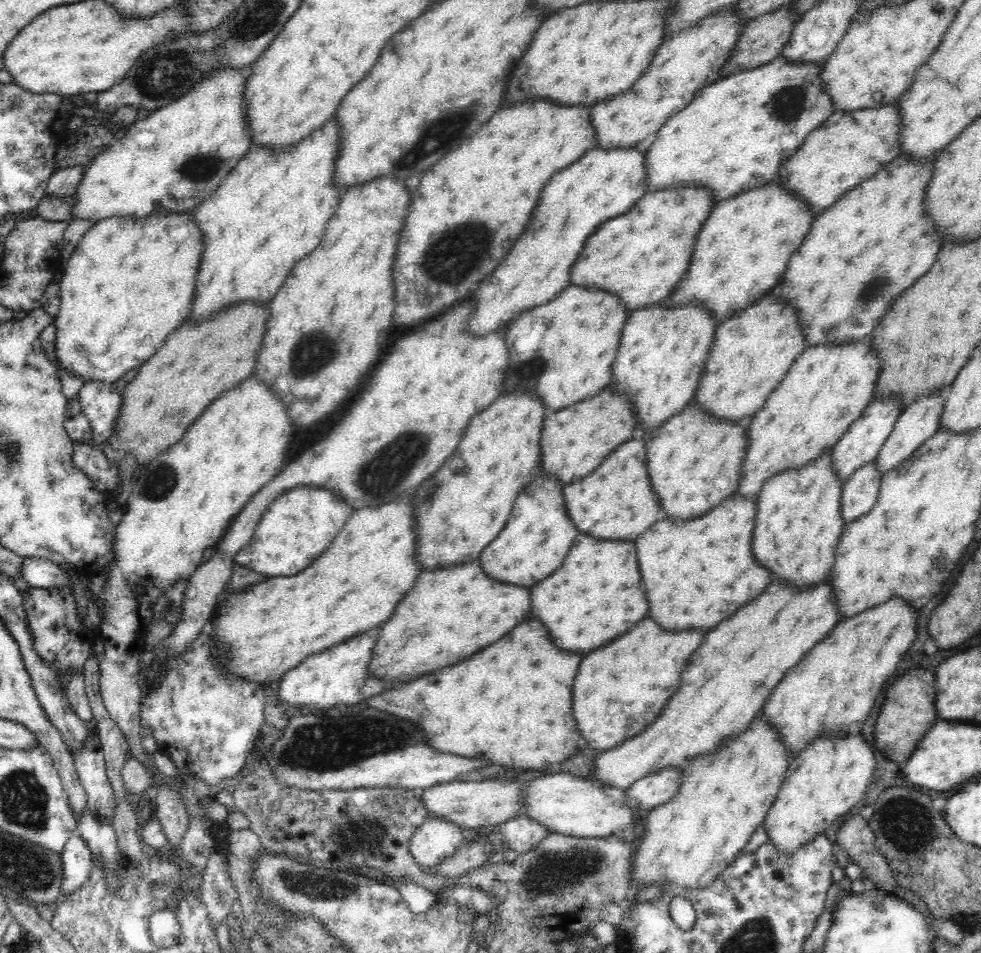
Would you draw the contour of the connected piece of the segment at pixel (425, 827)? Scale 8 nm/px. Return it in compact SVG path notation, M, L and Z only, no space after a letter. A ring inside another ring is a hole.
M428 817L409 839L409 852L423 871L429 873L451 858L464 841L462 829L446 819Z

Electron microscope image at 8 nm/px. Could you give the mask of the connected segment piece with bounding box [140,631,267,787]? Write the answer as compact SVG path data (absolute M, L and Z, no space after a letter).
M207 631L200 633L196 642L179 657L169 662L169 667L162 671L157 687L143 697L140 710L140 724L148 727L152 733L158 752L166 754L174 762L175 774L182 780L185 777L197 779L206 786L217 786L225 778L236 776L244 764L256 736L265 723L264 707L267 702L264 687L244 679L234 679L236 675L224 675L214 667L210 655L211 638Z

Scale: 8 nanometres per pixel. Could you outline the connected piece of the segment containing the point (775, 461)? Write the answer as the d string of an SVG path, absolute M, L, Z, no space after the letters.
M860 342L808 347L796 358L762 410L746 423L746 452L735 494L757 500L763 484L781 472L805 467L842 438L868 406L880 360L870 344Z

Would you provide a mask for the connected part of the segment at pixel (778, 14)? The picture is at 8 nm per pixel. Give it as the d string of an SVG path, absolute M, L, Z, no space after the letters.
M786 6L781 7L776 12L771 12L746 22L742 30L740 30L740 34L738 34L738 40L736 40L726 64L720 70L720 79L768 64L771 60L774 60L782 52L781 48L784 48L784 44L788 42L793 25L794 15L788 13Z

